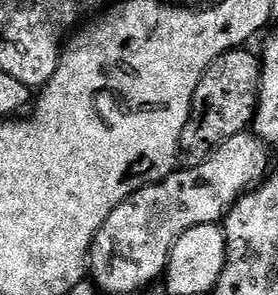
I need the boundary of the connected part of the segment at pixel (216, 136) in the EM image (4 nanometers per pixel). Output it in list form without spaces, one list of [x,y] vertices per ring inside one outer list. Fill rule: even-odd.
[[[245,47],[233,48],[231,52],[220,54],[204,70],[200,82],[196,86],[196,94],[192,94],[192,106],[188,114],[188,122],[184,122],[181,151],[185,159],[190,162],[209,160],[214,149],[219,148],[225,140],[236,134],[247,131],[254,123],[254,112],[258,109],[258,87],[262,77],[262,62],[257,55],[254,56]]]

